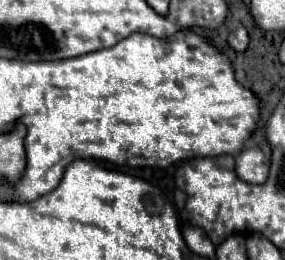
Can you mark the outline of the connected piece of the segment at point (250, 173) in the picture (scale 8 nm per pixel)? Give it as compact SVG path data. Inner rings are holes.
M247 145L235 157L237 177L247 183L263 183L269 173L269 159L255 145Z

